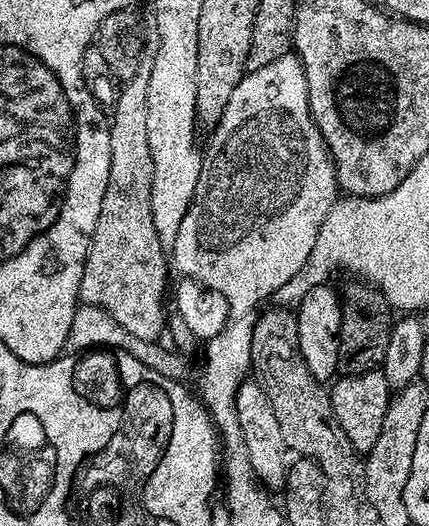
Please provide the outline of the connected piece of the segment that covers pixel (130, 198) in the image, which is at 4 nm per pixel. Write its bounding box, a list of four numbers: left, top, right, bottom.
[79,80,170,342]

